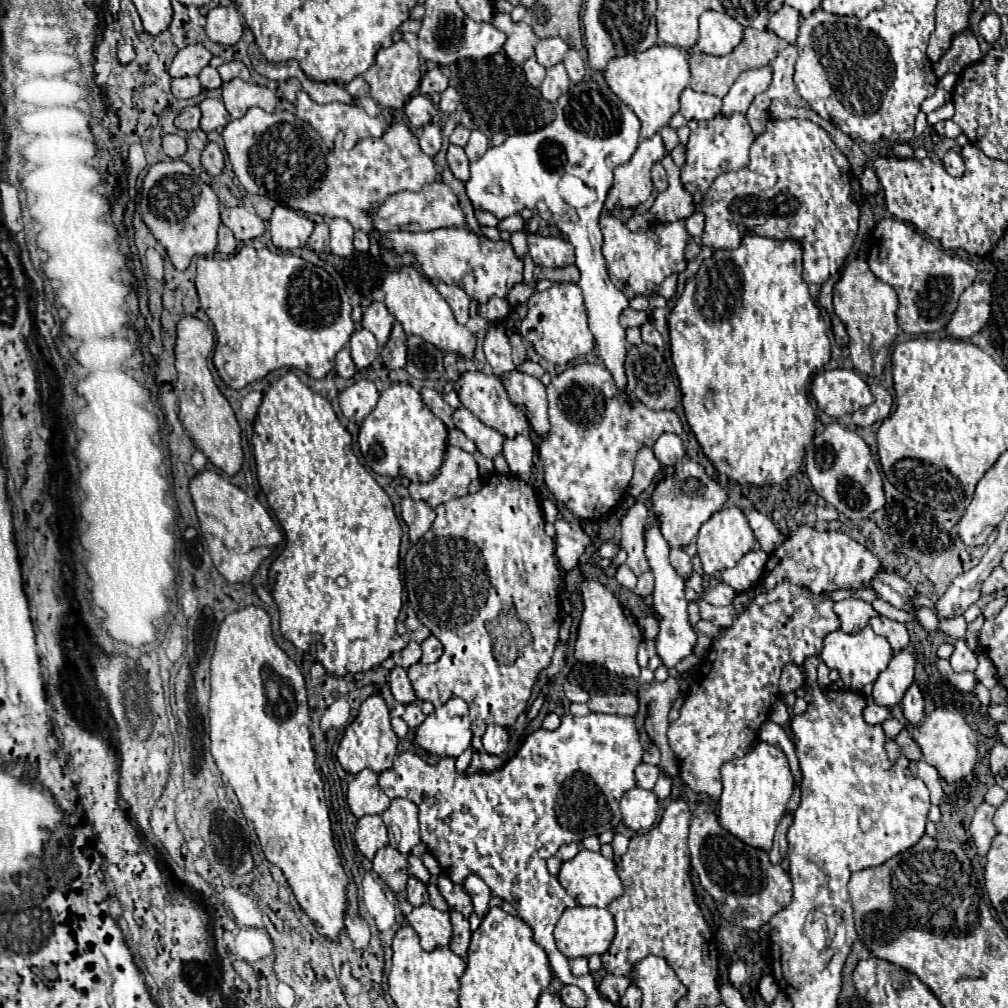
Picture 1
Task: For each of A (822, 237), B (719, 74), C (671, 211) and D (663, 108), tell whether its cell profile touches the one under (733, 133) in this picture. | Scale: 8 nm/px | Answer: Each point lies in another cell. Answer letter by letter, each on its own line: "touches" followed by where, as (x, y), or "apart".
A: touches (737, 168)
B: apart
C: touches (686, 188)
D: apart

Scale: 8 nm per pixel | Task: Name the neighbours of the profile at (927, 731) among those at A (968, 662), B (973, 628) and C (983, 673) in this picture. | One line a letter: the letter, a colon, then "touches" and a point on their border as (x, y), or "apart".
A: apart
B: apart
C: apart

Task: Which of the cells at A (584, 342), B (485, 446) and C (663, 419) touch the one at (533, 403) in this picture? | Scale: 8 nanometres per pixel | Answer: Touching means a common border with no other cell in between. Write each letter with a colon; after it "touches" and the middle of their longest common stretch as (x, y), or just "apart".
A: apart
B: apart
C: touches (548, 415)

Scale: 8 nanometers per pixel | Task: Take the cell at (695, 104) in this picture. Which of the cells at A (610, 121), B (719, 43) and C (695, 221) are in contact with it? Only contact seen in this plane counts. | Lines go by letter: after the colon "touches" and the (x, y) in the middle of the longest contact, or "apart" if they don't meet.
A: apart
B: apart
C: apart

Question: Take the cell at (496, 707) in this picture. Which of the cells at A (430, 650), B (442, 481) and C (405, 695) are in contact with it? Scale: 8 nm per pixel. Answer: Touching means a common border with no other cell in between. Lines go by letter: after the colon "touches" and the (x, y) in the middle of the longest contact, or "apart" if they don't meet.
A: touches (442, 651)
B: touches (452, 499)
C: touches (411, 684)

